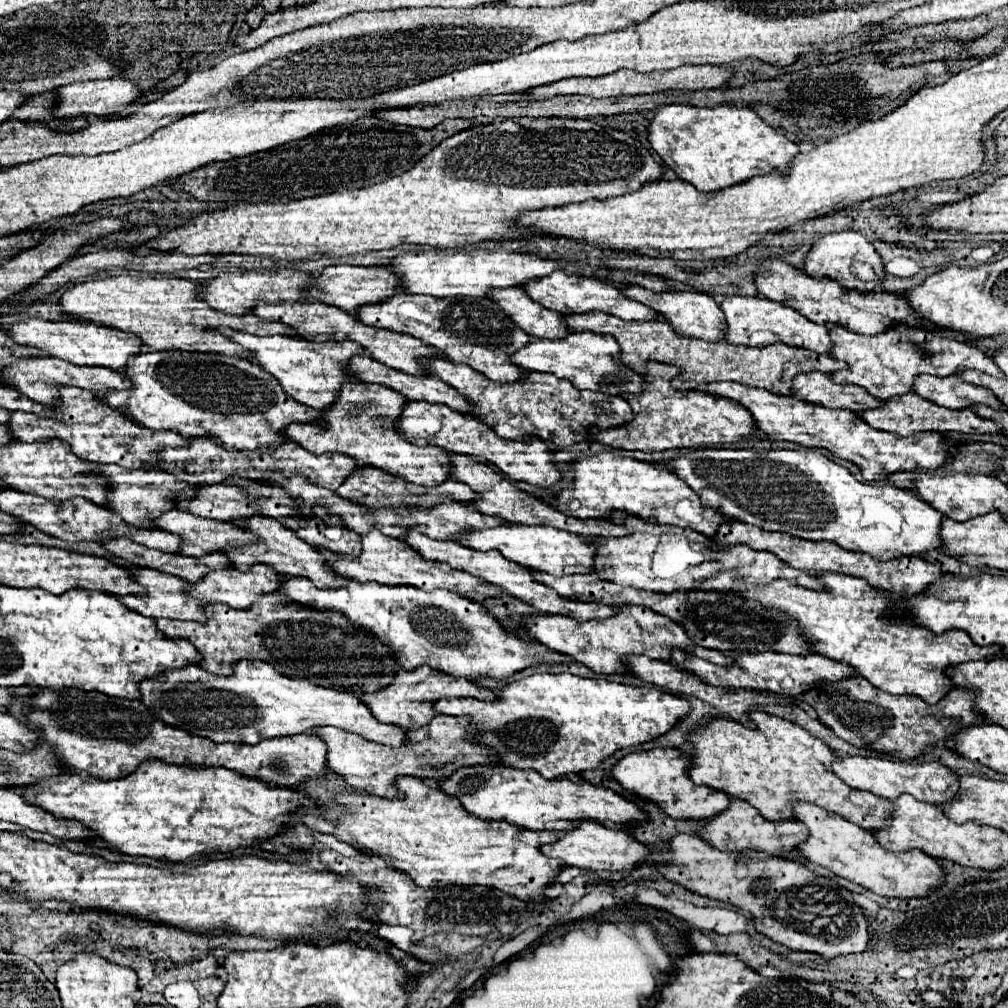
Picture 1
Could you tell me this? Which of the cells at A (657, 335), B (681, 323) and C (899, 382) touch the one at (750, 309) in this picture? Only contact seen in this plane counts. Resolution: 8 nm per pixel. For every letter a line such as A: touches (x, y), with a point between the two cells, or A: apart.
A: touches (780, 344)
B: touches (725, 321)
C: touches (830, 340)

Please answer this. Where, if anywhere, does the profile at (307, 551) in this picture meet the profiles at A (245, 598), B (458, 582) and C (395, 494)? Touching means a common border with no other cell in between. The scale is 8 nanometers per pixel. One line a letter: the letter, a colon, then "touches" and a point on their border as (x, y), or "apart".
A: touches (259, 564)
B: touches (331, 566)
C: apart

